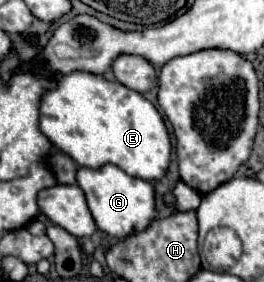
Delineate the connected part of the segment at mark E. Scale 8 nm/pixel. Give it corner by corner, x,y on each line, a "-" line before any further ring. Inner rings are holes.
45,62
29,64
29,68
31,74
55,80
55,88
41,96
39,130
57,150
87,168
99,168
109,162
143,180
159,180
165,174
171,154
167,126
157,108
139,92
83,70
63,74
49,70

